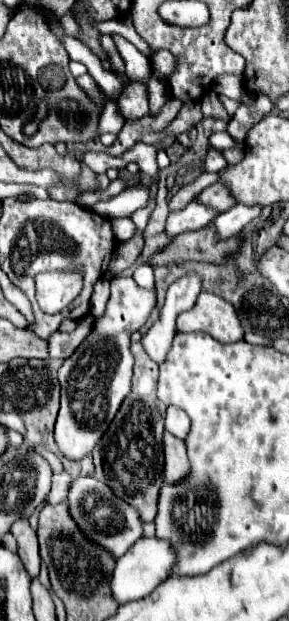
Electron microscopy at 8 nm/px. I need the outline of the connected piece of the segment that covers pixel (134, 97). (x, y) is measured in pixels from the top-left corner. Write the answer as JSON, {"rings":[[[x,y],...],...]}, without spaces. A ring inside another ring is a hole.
{"rings":[[[140,84],[138,88],[124,88],[118,98],[118,108],[126,120],[136,120],[148,114],[148,88]]]}

